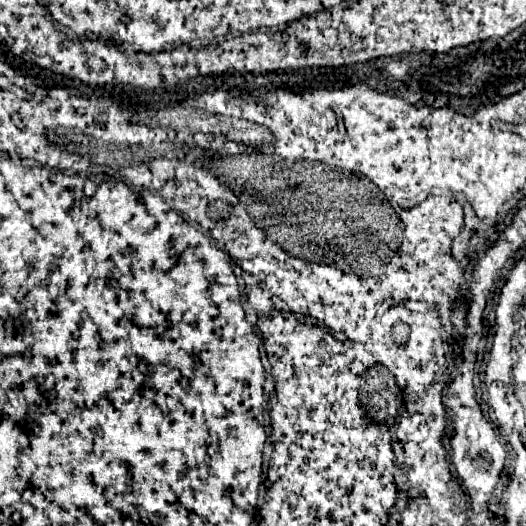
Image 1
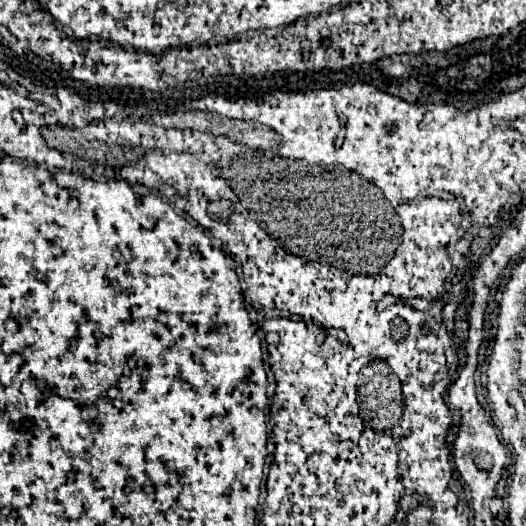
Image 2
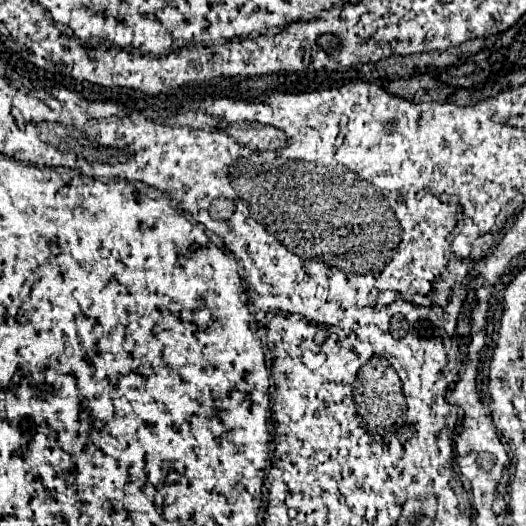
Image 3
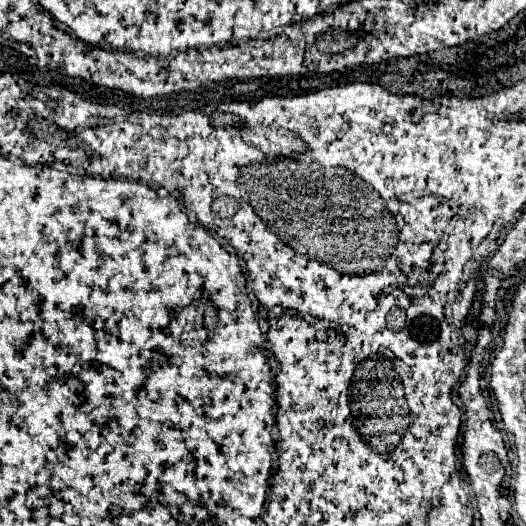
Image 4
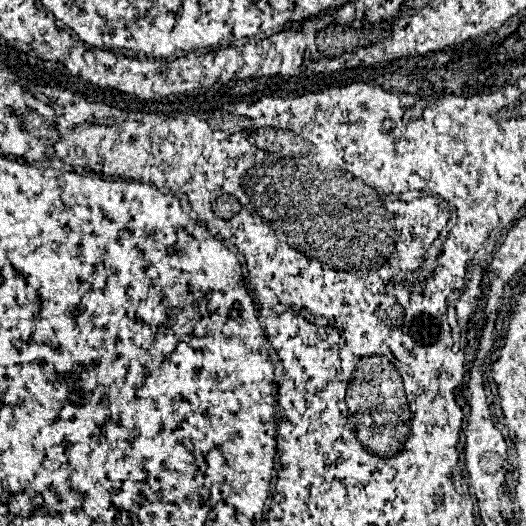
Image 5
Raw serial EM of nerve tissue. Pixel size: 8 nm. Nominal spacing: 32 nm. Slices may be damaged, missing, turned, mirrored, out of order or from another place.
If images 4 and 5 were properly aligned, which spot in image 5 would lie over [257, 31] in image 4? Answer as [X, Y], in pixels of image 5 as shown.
[257, 31]

